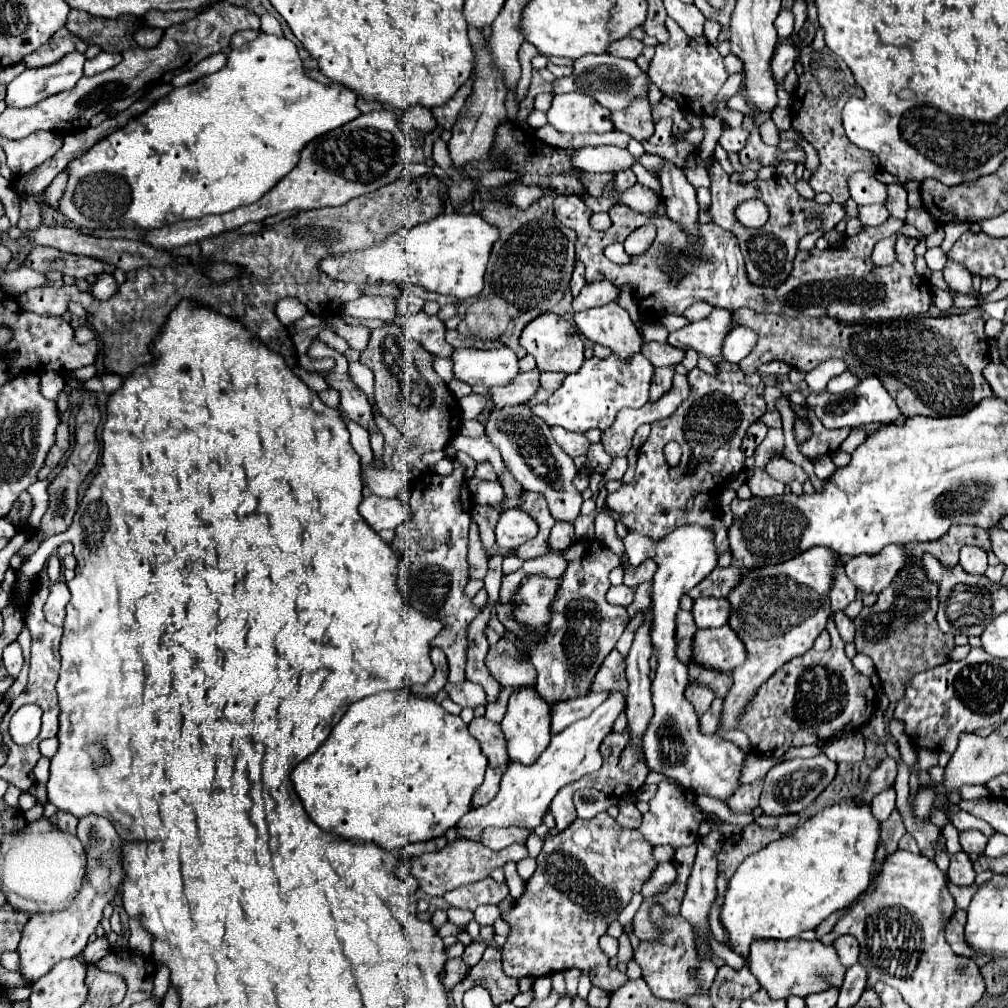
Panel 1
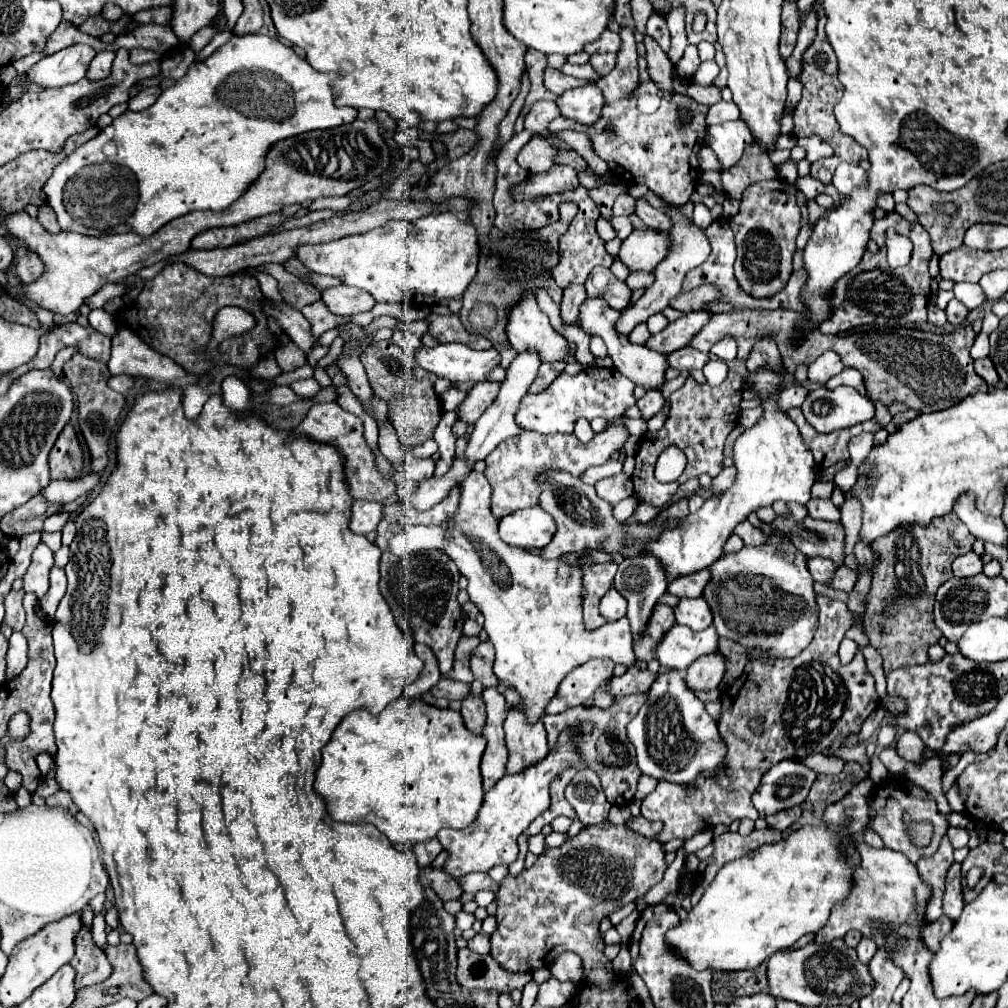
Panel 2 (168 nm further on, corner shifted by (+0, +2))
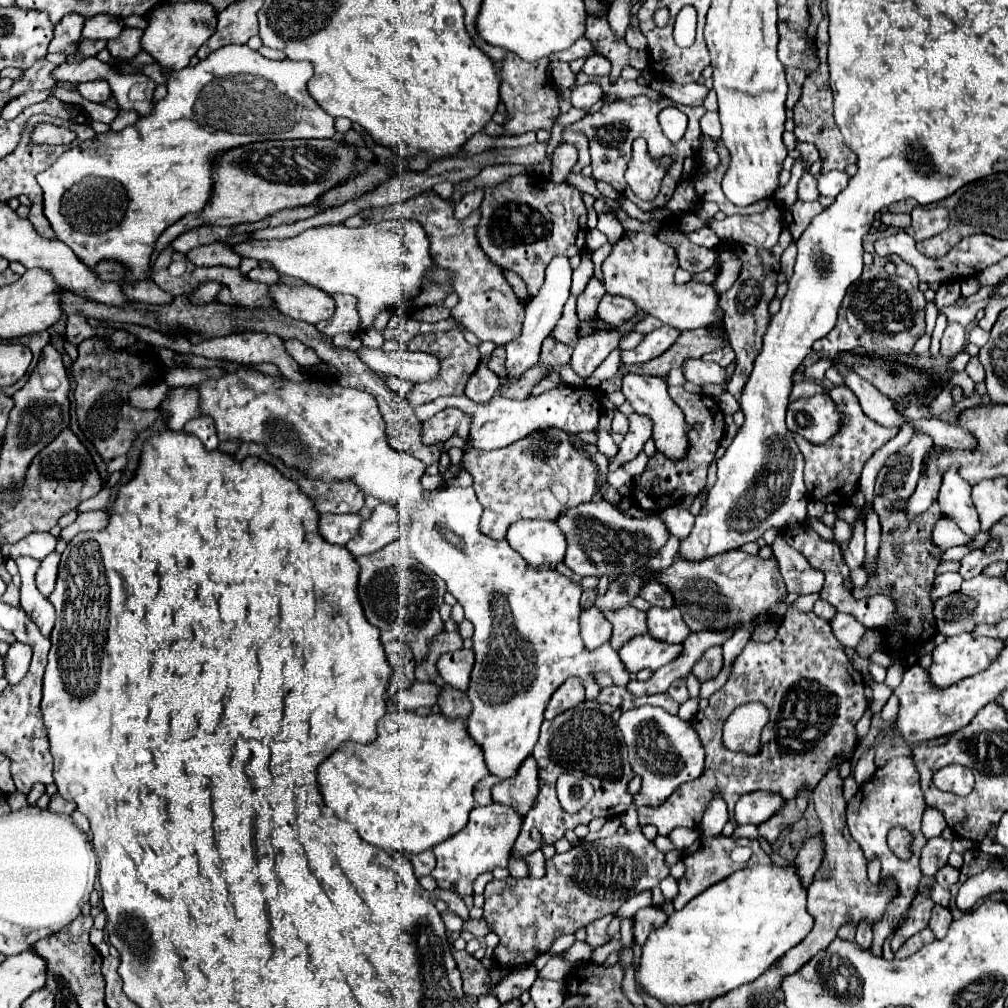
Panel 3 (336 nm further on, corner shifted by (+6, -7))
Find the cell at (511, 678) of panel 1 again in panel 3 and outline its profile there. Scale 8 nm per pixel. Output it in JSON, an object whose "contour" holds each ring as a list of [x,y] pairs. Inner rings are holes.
{"contour":[[[456,650],[450,654],[442,654],[438,660],[438,674],[452,688],[468,692],[470,674],[474,668],[474,650]]]}

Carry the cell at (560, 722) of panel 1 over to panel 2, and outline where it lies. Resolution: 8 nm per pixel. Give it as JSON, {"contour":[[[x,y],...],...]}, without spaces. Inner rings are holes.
{"contour":[[[630,667],[622,677],[614,677],[610,687],[610,693],[614,697],[622,697],[622,695],[632,695],[632,693],[644,693],[650,689],[650,685],[656,681],[656,675],[666,673],[666,669],[660,669],[658,673],[652,673],[648,669],[638,669],[638,667]]]}

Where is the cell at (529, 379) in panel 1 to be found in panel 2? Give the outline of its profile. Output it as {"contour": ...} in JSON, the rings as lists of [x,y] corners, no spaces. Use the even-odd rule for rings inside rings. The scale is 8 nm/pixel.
{"contour":[[[482,381],[480,385],[474,385],[466,399],[458,405],[456,409],[456,415],[458,415],[458,421],[466,423],[466,425],[472,425],[476,423],[476,419],[486,411],[486,407],[494,401],[496,393],[500,389],[500,383],[488,383],[488,381]]]}

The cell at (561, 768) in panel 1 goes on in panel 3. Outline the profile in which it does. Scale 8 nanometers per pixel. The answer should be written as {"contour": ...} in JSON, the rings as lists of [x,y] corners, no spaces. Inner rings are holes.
{"contour":[[[500,802],[472,808],[470,820],[464,830],[432,848],[438,862],[432,870],[432,876],[438,888],[456,890],[460,896],[468,896],[472,894],[472,882],[476,880],[476,876],[480,876],[482,872],[492,872],[494,868],[506,868],[510,850],[520,834],[522,822],[522,814],[518,814],[512,806]]]}

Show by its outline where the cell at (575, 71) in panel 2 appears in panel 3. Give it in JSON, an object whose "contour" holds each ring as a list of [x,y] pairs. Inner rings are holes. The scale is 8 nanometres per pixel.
{"contour":[[[578,72],[578,74],[576,74],[576,86],[582,86],[582,84],[586,84],[586,82],[598,82],[598,84],[602,86],[604,94],[614,94],[621,99],[635,97],[642,94],[650,96],[652,100],[662,98],[660,92],[652,90],[650,86],[639,85],[636,81],[623,80],[620,77],[616,82],[612,83],[608,76],[588,76],[584,74],[584,72]]]}

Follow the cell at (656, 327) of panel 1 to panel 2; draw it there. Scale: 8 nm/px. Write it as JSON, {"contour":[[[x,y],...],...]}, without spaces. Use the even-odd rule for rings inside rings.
{"contour":[[[640,323],[640,325],[628,335],[628,339],[630,339],[632,343],[638,343],[638,345],[644,345],[648,337],[650,337],[650,333],[648,333],[648,329],[646,329],[646,323]]]}

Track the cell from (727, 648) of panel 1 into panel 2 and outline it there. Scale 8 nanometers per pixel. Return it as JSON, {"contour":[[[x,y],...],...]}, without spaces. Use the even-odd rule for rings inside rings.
{"contour":[[[672,625],[672,629],[664,633],[664,641],[656,645],[656,661],[660,661],[662,667],[686,671],[692,661],[714,651],[718,651],[718,635],[712,627],[694,633],[684,625]]]}

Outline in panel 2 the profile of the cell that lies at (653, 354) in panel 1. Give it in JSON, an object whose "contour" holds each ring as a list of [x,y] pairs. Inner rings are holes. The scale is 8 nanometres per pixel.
{"contour":[[[686,347],[686,349],[678,349],[676,353],[670,353],[668,355],[668,363],[670,367],[676,367],[680,371],[692,371],[692,369],[702,369],[706,363],[708,363],[708,355],[706,353],[700,353],[692,347]]]}

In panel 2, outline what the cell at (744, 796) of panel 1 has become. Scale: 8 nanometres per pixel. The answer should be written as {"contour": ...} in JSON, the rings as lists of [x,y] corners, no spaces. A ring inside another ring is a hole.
{"contour":[[[816,595],[818,603],[818,629],[812,643],[796,657],[784,661],[748,661],[744,673],[720,695],[722,713],[718,733],[726,743],[726,759],[722,773],[730,785],[720,787],[718,773],[704,773],[696,783],[674,785],[670,781],[658,781],[656,789],[644,797],[640,813],[650,821],[662,821],[666,827],[658,835],[662,843],[682,837],[690,839],[704,827],[718,823],[732,825],[742,819],[758,819],[752,807],[752,793],[762,775],[784,759],[802,759],[812,753],[838,757],[844,761],[856,761],[862,769],[870,771],[870,759],[862,745],[846,747],[846,737],[860,733],[864,719],[880,705],[874,689],[874,677],[866,669],[862,651],[856,651],[850,663],[840,663],[838,645],[844,633],[852,627],[854,617],[846,603]],[[752,717],[764,717],[764,735],[756,737],[748,729]]]}

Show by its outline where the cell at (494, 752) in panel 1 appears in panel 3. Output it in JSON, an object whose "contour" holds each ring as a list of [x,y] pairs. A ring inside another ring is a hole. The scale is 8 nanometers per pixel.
{"contour":[[[442,686],[442,694],[438,696],[438,706],[442,710],[442,714],[450,720],[466,720],[472,712],[472,704],[468,700],[466,694],[462,694],[460,690],[454,690],[452,686]]]}

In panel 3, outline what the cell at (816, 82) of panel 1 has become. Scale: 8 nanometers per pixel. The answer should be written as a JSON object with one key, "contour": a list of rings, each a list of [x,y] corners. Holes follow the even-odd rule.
{"contour":[[[826,18],[818,26],[818,34],[816,34],[814,44],[818,50],[820,66],[808,74],[804,88],[802,88],[802,96],[794,106],[794,122],[796,122],[794,136],[798,142],[814,142],[818,146],[820,156],[822,156],[822,172],[844,170],[848,164],[856,162],[856,154],[844,146],[842,134],[832,118],[832,90],[828,84],[828,64],[826,64],[826,48],[828,48],[828,20]]]}

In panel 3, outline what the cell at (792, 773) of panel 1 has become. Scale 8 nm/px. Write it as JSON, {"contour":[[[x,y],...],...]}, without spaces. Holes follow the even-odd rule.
{"contour":[[[756,790],[750,794],[744,794],[734,808],[738,824],[762,824],[770,820],[778,810],[782,810],[786,804],[786,798],[778,792],[764,792]]]}

